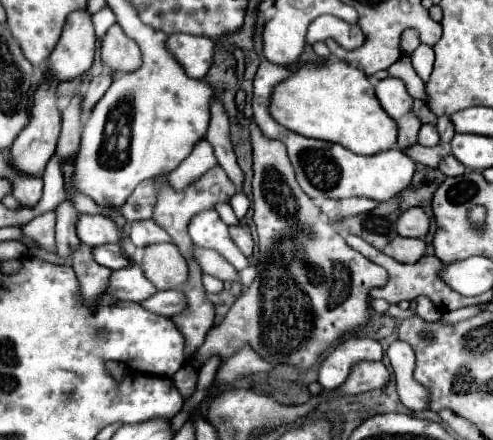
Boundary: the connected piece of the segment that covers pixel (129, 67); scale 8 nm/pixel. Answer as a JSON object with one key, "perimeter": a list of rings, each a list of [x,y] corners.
{"perimeter":[[[115,23],[103,39],[101,59],[115,73],[127,73],[127,71],[135,71],[141,65],[141,51],[139,45],[133,39],[129,39],[123,33],[123,29]]]}

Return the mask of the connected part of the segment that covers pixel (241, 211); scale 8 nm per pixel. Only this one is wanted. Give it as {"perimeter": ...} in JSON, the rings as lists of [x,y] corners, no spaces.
{"perimeter":[[[235,193],[235,195],[229,199],[229,203],[231,203],[235,215],[237,215],[239,219],[243,219],[245,213],[247,213],[247,209],[249,209],[249,199],[245,197],[245,193]]]}

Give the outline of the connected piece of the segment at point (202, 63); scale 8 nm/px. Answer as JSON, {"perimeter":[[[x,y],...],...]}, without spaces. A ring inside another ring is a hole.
{"perimeter":[[[173,33],[167,39],[167,47],[175,55],[175,59],[181,61],[181,65],[189,77],[203,79],[207,75],[207,71],[213,63],[215,41],[211,41],[205,35]]]}

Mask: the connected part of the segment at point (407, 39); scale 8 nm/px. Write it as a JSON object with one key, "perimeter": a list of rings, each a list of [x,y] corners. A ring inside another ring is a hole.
{"perimeter":[[[405,29],[401,35],[401,51],[405,55],[411,55],[419,47],[419,33],[415,29]]]}

